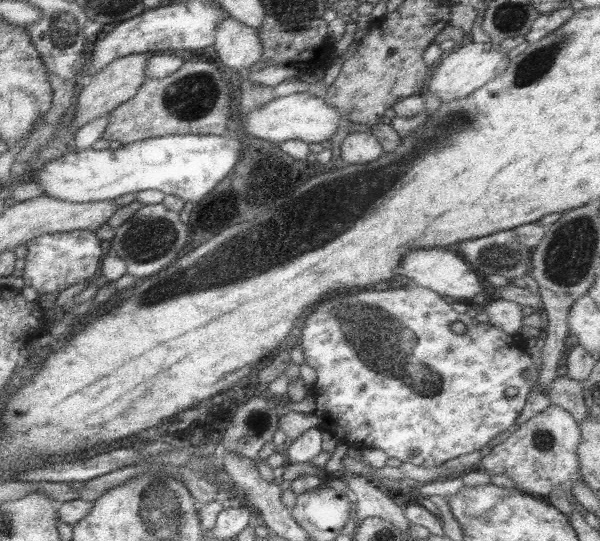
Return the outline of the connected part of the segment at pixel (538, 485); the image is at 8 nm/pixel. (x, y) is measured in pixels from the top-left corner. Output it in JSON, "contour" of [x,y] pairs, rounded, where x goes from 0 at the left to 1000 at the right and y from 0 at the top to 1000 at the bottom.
{"contour":[[[917,747],[867,786],[840,817],[820,826],[798,865],[817,880],[840,876],[863,904],[908,921],[923,904],[952,909],[957,893],[973,889],[963,847],[967,810],[968,793],[960,773],[938,752]]]}

